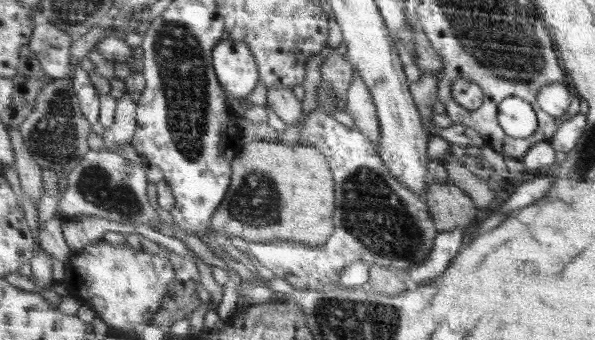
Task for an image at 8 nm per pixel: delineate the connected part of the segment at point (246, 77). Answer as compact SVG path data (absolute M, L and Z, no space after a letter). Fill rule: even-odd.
M222 39L222 43L214 49L214 67L222 87L238 101L246 101L260 81L254 51L248 43L238 39Z

